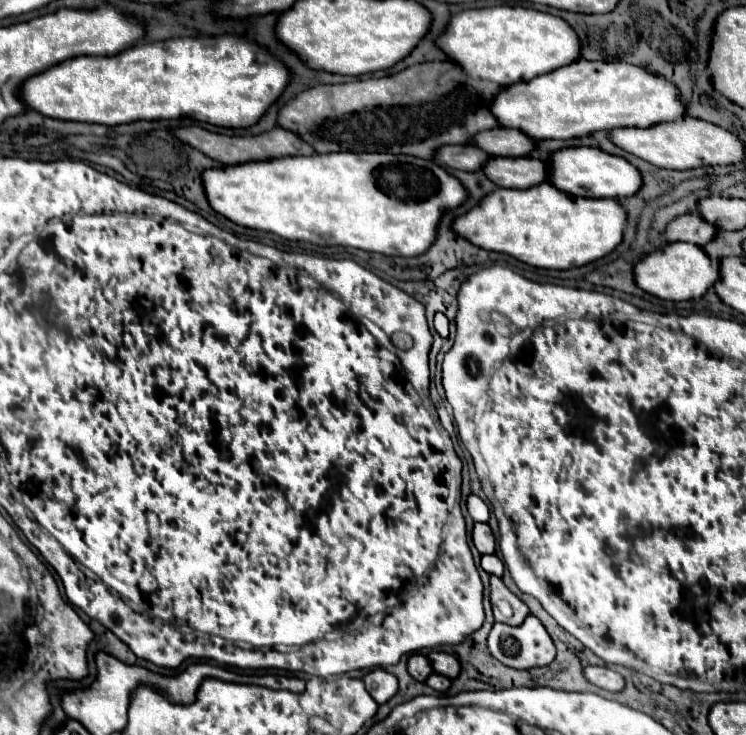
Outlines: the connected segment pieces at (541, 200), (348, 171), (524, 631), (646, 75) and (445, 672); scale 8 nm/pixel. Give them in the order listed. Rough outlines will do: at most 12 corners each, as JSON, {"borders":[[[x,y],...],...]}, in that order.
{"borders":[[[550,182],[500,188],[454,220],[484,250],[570,270],[608,256],[628,214]],[[334,152],[202,174],[236,224],[420,256],[468,200],[414,156]],[[532,614],[522,626],[496,622],[488,650],[504,666],[548,666],[552,638]],[[576,60],[492,104],[536,140],[684,118],[676,84]],[[430,652],[434,672],[454,680],[460,662],[446,652]]]}

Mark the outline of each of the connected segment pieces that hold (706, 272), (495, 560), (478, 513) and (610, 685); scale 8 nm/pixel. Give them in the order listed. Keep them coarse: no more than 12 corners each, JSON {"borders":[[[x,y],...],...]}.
{"borders":[[[672,242],[634,268],[664,300],[694,300],[720,280],[702,246]],[[496,554],[482,556],[482,568],[498,578],[504,564]],[[470,494],[466,500],[468,514],[474,522],[488,522],[486,502]],[[586,666],[586,680],[598,688],[620,692],[624,678],[606,666]]]}

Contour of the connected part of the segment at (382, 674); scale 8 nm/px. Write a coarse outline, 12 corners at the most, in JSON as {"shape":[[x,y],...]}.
{"shape":[[384,668],[364,676],[368,694],[378,702],[388,702],[398,680]]}

